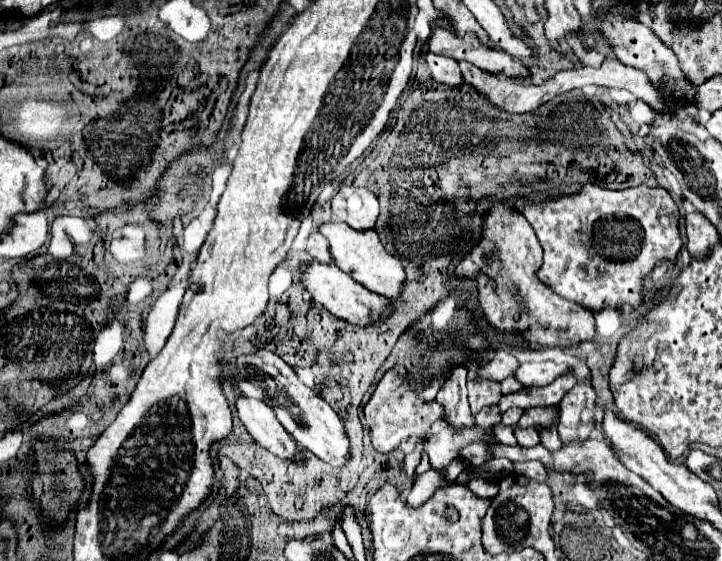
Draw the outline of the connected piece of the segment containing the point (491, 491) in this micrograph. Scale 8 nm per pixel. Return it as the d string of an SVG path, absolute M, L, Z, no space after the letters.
M476 478L471 480L469 484L467 484L477 496L481 496L481 498L493 498L495 494L497 494L497 484L493 484L493 482L489 482L489 480L485 478Z

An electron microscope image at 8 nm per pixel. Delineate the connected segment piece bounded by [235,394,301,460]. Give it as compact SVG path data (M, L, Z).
M241 394L235 398L235 408L239 420L257 444L285 460L301 460L295 440L291 440L291 436L285 432L265 402Z

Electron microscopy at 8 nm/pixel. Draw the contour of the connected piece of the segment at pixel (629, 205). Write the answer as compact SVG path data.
M587 182L575 194L549 198L543 202L531 196L517 196L515 206L527 218L543 248L543 264L537 270L537 280L545 284L549 290L563 296L565 300L571 300L593 312L605 308L637 310L645 302L643 280L653 272L657 264L661 262L675 264L677 254L683 246L679 234L679 220L681 220L679 208L673 202L671 194L661 186L657 188L635 186L627 190L609 190L593 182Z

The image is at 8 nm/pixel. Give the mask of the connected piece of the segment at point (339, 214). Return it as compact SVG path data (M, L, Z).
M343 186L331 204L333 218L349 224L355 230L369 230L379 216L379 202L367 188Z

